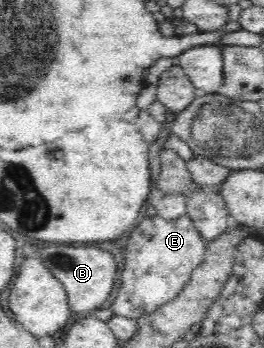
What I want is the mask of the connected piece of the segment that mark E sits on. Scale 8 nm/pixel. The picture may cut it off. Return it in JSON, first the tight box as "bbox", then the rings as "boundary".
{"bbox":[111,214,206,319],"boundary":[[[183,214],[180,218],[166,220],[155,215],[145,216],[127,233],[128,246],[121,285],[111,309],[116,316],[136,319],[152,314],[181,293],[191,274],[205,257],[206,245],[202,235],[194,227],[194,221]]]}

